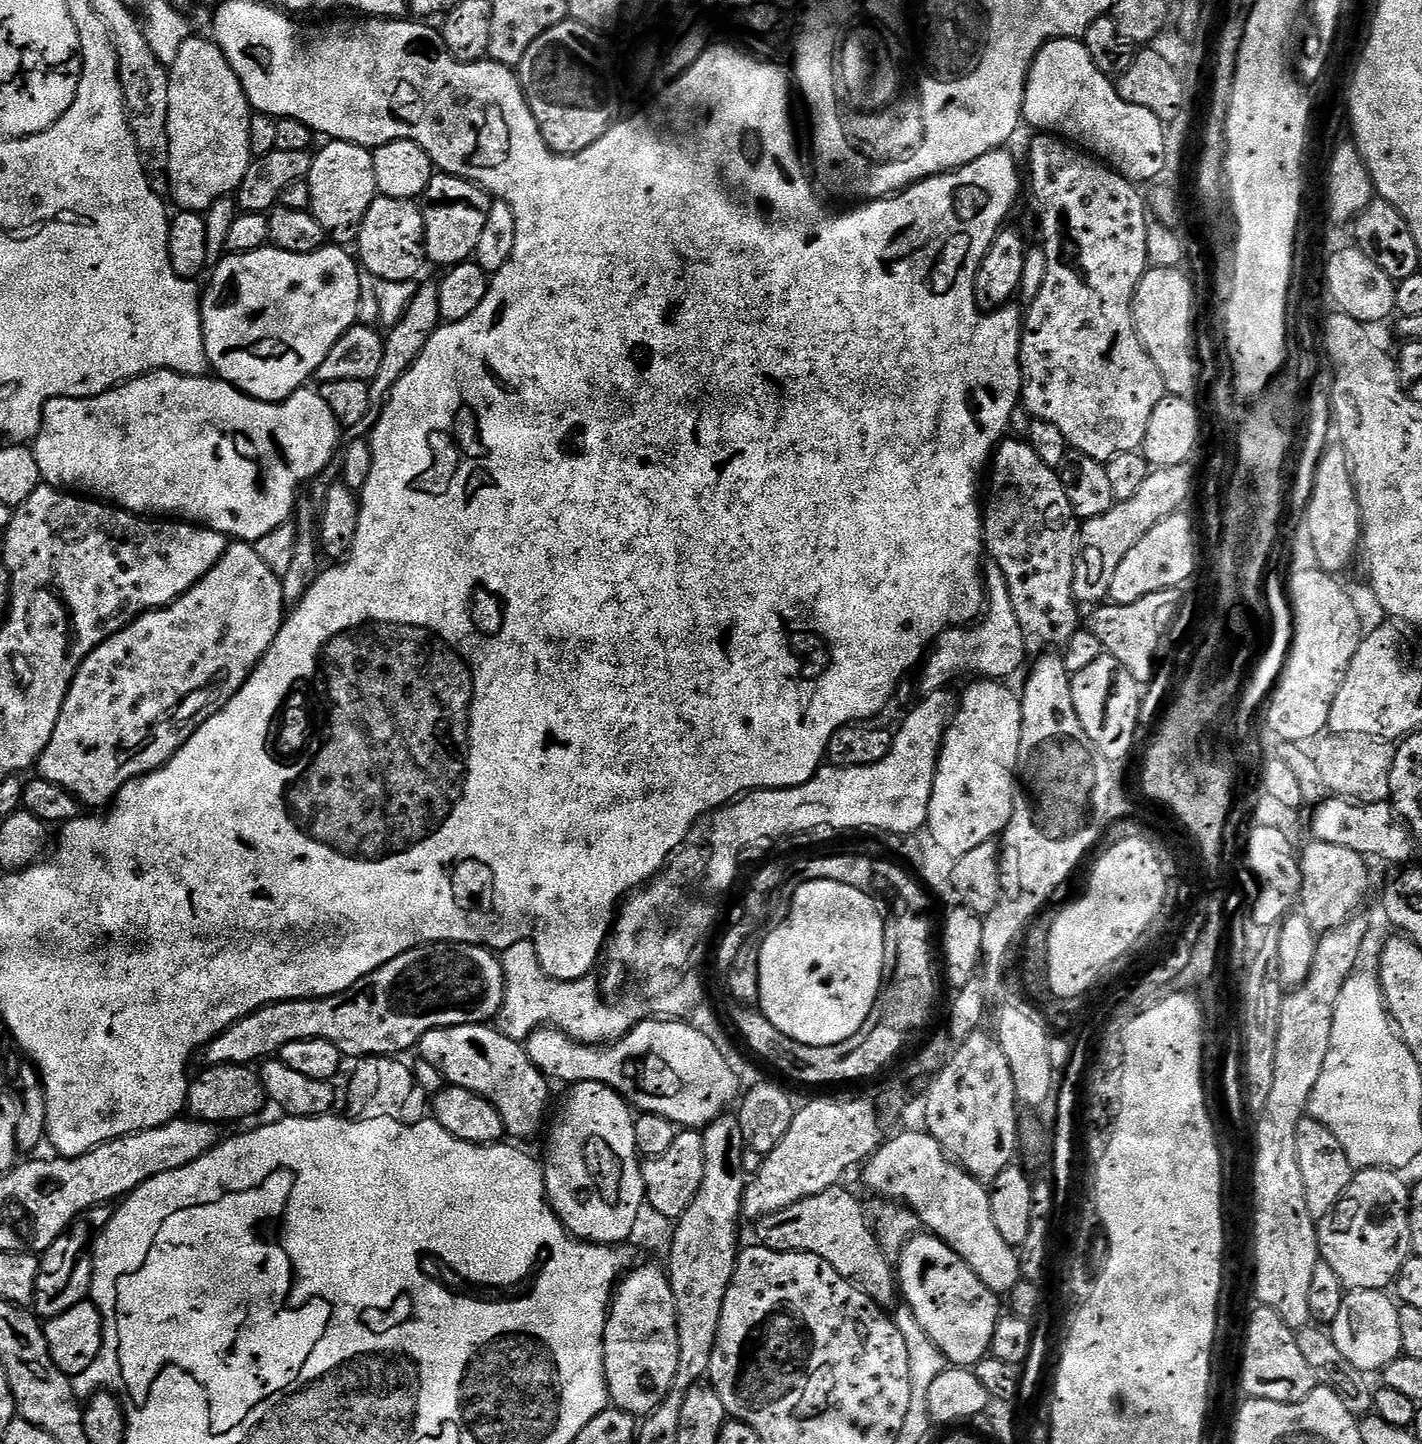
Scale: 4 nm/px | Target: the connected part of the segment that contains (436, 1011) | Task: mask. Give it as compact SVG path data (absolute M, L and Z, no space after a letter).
M443 940L437 944L419 944L416 948L406 950L406 954L398 954L398 958L390 958L378 970L374 970L368 976L364 976L354 986L350 986L345 992L340 992L337 996L317 996L315 1000L282 1000L278 1004L265 1004L257 1012L252 1012L249 1016L244 1016L237 1024L232 1024L224 1032L219 1032L213 1036L211 1042L203 1049L204 1064L211 1066L214 1064L243 1064L251 1065L251 1060L255 1062L263 1061L265 1058L272 1058L279 1053L286 1042L298 1042L302 1038L322 1038L326 1042L334 1042L338 1050L345 1057L354 1056L361 1058L366 1056L395 1057L396 1052L404 1052L407 1048L415 1049L419 1045L420 1039L430 1030L435 1028L449 1028L450 1026L466 1026L467 1024L488 1024L495 1021L500 1014L500 1006L504 1001L504 968L500 964L500 956L493 949L485 948L483 944L455 944L449 940Z

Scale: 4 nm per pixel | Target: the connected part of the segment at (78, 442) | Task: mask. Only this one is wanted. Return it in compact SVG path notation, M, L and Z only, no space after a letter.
M158 370L157 372L148 372L144 376L135 376L133 380L127 380L125 384L120 384L116 388L110 389L108 392L103 392L97 396L91 396L85 400L71 400L70 398L54 398L50 402L44 404L44 411L40 418L40 432L37 434L34 441L34 451L36 461L38 462L38 470L40 471L41 481L49 488L58 488L71 490L76 494L87 494L89 497L95 498L101 502L111 502L113 505L119 506L125 512L134 512L138 516L148 518L179 518L184 522L199 524L205 528L212 528L217 532L219 528L224 528L221 533L228 537L228 512L236 512L236 504L260 504L260 468L292 468L292 460L300 460L300 452L308 452L308 420L312 420L312 395L317 389L312 386L305 386L297 390L297 392L288 396L285 400L281 400L279 404L267 404L265 400L255 400L253 396L245 396L239 392L232 384L228 384L222 379L213 378L211 375L203 376L180 376L177 372L170 370Z

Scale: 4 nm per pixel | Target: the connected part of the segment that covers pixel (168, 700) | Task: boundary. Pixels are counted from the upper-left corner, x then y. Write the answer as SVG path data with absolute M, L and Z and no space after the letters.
M232 542L222 554L220 561L202 577L199 582L186 594L182 594L172 604L165 608L157 608L154 612L143 612L136 617L120 632L115 632L106 642L102 642L80 664L80 668L74 674L70 690L66 694L66 702L62 702L62 714L58 714L58 726L54 726L54 734L50 736L50 742L46 750L42 750L38 765L39 779L46 782L54 782L54 786L62 786L71 796L76 797L81 805L104 804L107 805L120 791L124 784L131 780L138 780L149 772L156 772L164 764L171 760L180 747L188 741L206 721L224 708L234 694L250 678L250 674L258 666L258 662L270 650L278 630L284 624L286 605L283 600L283 582L262 558L258 558L255 547L251 543Z

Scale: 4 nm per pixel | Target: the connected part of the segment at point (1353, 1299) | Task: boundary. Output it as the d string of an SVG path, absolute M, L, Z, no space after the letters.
M1352 1290L1345 1295L1342 1306L1332 1319L1330 1331L1334 1346L1345 1356L1346 1362L1359 1372L1379 1373L1390 1362L1401 1356L1402 1334L1398 1327L1400 1313L1397 1301L1387 1291Z

